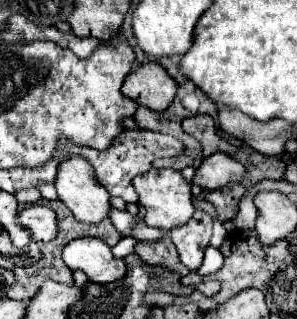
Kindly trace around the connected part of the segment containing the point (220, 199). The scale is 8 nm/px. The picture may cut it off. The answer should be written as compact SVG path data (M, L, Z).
M228 184L220 190L202 190L198 198L212 202L220 222L224 222L224 220L232 220L238 214L238 202L242 194L244 194L244 188L240 188L240 184Z

